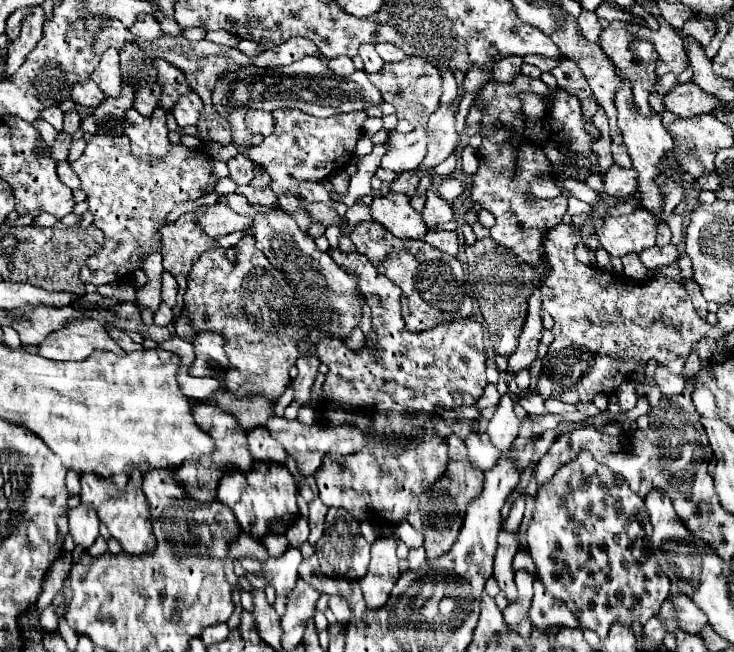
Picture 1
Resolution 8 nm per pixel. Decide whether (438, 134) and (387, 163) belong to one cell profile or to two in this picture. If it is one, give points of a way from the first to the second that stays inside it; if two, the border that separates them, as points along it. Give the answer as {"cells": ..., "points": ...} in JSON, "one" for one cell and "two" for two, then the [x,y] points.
{"cells":"two","points":[[418,170],[421,161],[423,161],[425,155],[427,154],[428,135],[426,124]]}

